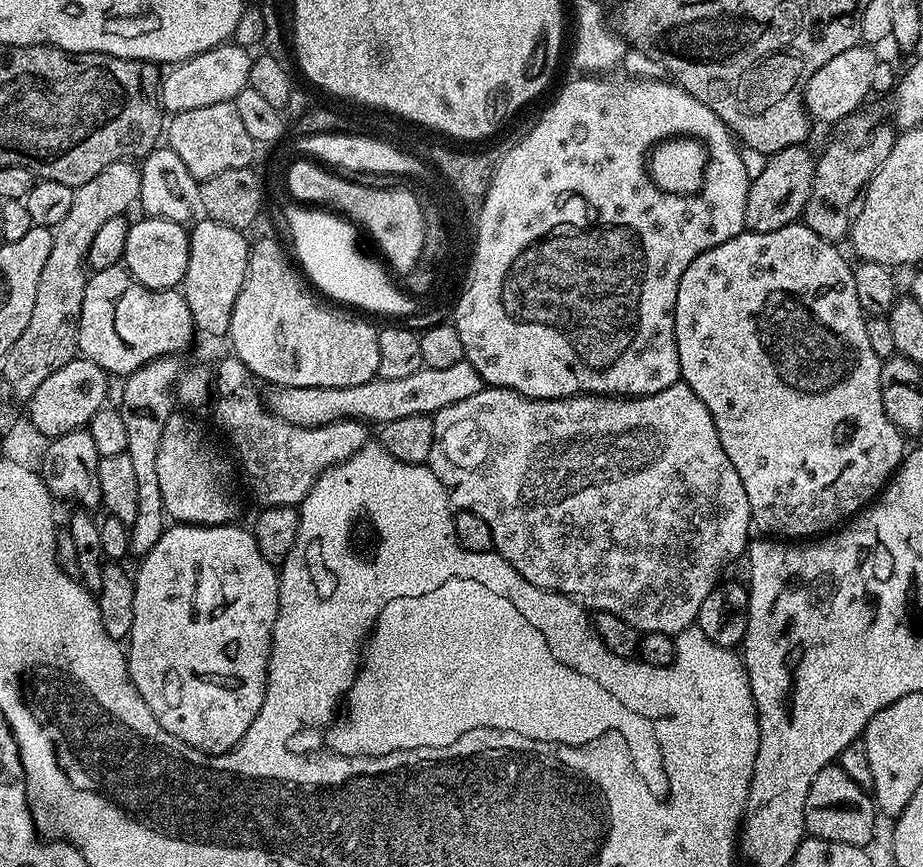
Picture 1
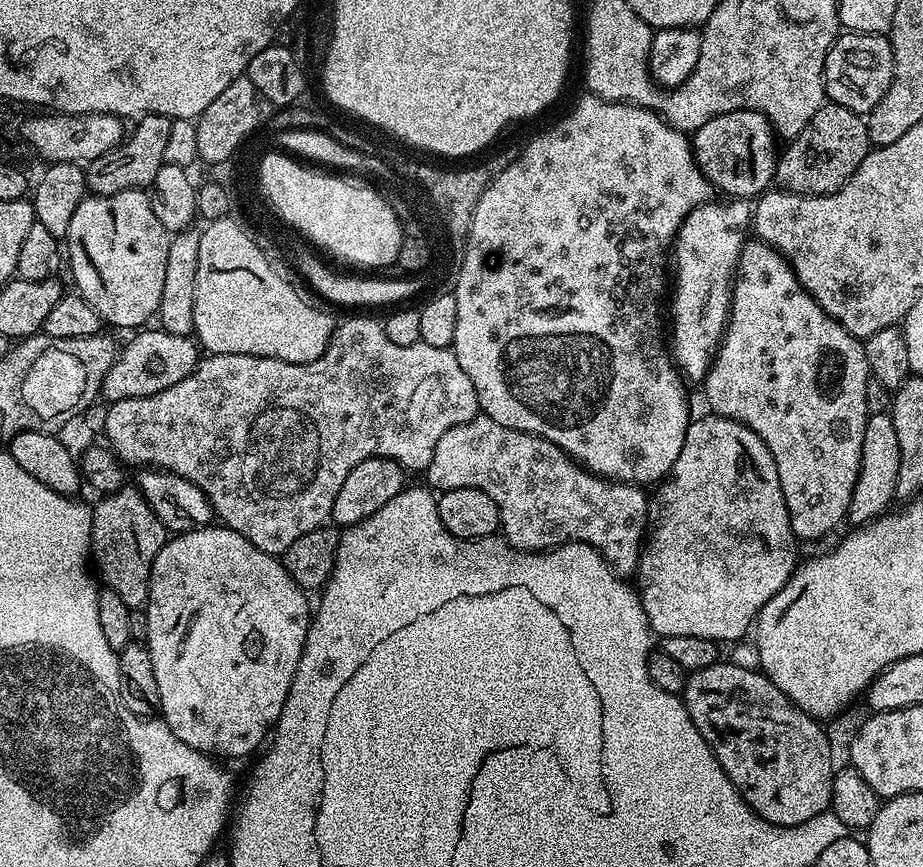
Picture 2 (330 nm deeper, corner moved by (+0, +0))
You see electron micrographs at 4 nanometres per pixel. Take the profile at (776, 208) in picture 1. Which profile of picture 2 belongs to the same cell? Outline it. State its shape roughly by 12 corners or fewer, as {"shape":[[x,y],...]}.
{"shape":[[826,102],[773,176],[800,196],[837,192],[870,151],[859,114]]}

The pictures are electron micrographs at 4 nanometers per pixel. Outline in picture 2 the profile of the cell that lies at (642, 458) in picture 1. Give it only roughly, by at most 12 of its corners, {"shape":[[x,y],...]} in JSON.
{"shape":[[478,414],[438,438],[436,490],[490,494],[513,548],[588,544],[637,571],[645,489]]}

